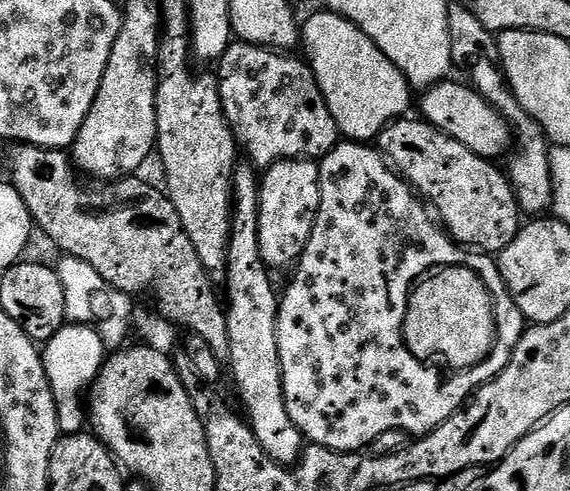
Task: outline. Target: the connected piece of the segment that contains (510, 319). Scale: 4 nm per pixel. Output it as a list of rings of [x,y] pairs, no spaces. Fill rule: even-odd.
[[[344,139],[336,148],[329,150],[327,156],[318,161],[318,166],[319,181],[321,182],[321,202],[317,210],[317,218],[309,242],[305,246],[302,256],[294,265],[293,273],[295,272],[295,277],[288,282],[287,289],[282,289],[279,313],[277,314],[277,350],[281,358],[283,393],[285,394],[285,406],[289,410],[289,418],[293,418],[297,430],[301,430],[304,441],[317,446],[325,446],[334,452],[358,452],[366,449],[377,438],[381,438],[381,434],[385,434],[385,430],[401,430],[415,438],[425,436],[437,426],[441,426],[441,422],[450,418],[458,408],[462,408],[467,403],[467,399],[471,397],[471,393],[477,391],[482,384],[487,384],[497,374],[501,374],[501,370],[505,370],[517,342],[523,337],[525,331],[523,315],[521,310],[517,310],[517,306],[505,286],[496,257],[478,250],[468,250],[464,245],[455,243],[437,223],[432,209],[424,203],[419,193],[391,167],[387,157],[379,151],[378,147],[367,142]],[[441,268],[468,268],[477,273],[481,282],[485,282],[485,290],[489,290],[493,302],[493,314],[495,315],[493,350],[489,350],[489,354],[477,366],[461,368],[447,374],[451,376],[442,376],[438,367],[417,359],[407,348],[407,343],[403,337],[403,323],[407,313],[407,303],[411,297],[411,289],[432,270]]]

